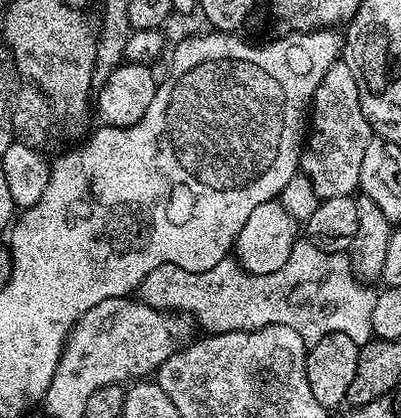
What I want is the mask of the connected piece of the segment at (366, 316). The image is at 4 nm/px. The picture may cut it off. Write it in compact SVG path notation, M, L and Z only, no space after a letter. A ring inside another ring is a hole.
M322 248L322 254L324 256L320 256L320 254L316 254L316 262L318 262L318 274L316 274L316 278L318 278L318 300L316 302L312 302L312 304L308 304L310 308L266 308L264 312L270 312L270 314L258 314L258 316L252 316L252 304L248 302L248 294L246 292L250 292L250 286L248 286L248 290L244 290L246 286L242 286L242 284L238 284L238 290L224 290L224 292L214 292L214 290L200 290L200 288L194 288L194 286L188 286L188 280L182 280L182 278L186 278L186 276L182 276L182 266L174 266L173 264L163 264L162 266L158 266L158 270L150 270L150 274L146 274L146 278L142 281L138 289L139 299L143 300L144 303L149 304L152 308L158 308L161 312L174 312L177 314L183 313L185 316L191 316L193 321L197 325L200 324L204 327L203 331L208 334L215 334L218 332L249 332L250 330L254 330L255 328L265 328L266 326L274 326L277 324L278 326L290 326L290 330L298 330L298 334L300 337L306 341L309 345L317 344L318 341L324 337L326 334L334 334L337 332L338 334L346 334L346 338L350 338L355 344L367 344L369 340L373 339L372 335L372 323L370 322L370 317L374 314L374 302L377 298L377 293L375 291L371 292L369 285L367 283L361 282L354 269L352 269L352 261L348 259L347 255L344 255L340 252L327 252ZM324 266L330 270L330 272L326 272L324 276L322 276L322 282L320 282L320 272L324 270Z

